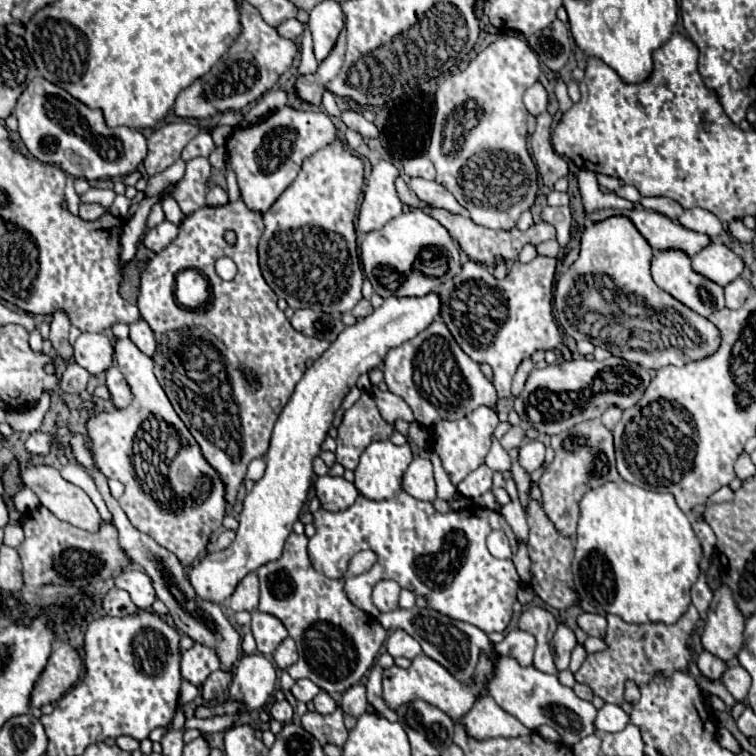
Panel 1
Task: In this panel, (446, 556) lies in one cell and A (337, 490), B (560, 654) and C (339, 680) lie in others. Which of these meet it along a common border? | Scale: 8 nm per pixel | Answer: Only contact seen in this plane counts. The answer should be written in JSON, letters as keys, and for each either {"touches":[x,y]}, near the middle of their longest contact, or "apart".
{"A":{"touches":[341,510]},"B":"apart","C":{"touches":[337,579]}}

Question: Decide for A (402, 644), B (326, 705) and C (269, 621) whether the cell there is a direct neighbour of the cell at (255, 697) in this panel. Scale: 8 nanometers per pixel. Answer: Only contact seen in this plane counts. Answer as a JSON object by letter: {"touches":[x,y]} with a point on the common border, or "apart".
{"A":"apart","B":"apart","C":{"touches":[263,654]}}

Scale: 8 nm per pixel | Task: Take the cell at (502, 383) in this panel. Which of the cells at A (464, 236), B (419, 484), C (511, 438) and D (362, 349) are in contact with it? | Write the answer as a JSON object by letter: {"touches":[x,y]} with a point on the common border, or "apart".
{"A":{"touches":[480,262]},"B":"apart","C":"apart","D":{"touches":[439,304]}}

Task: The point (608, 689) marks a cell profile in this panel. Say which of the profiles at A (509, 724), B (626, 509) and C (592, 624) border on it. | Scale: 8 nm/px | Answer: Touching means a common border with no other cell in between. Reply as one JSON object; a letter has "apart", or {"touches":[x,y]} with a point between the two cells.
{"A":"apart","B":{"touches":[648,622]},"C":{"touches":[606,626]}}

